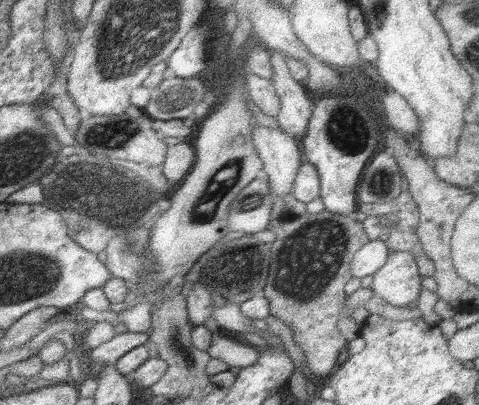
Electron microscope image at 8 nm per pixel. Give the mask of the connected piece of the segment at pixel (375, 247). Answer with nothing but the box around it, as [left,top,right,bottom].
[351,238,391,280]

